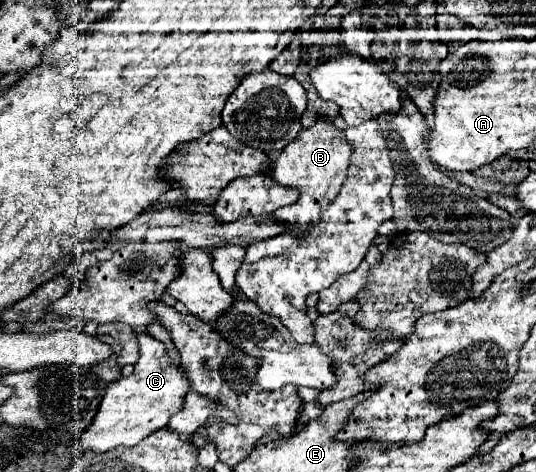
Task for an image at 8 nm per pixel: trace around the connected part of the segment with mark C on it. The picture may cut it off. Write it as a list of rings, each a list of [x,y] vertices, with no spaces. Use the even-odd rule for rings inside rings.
[[[139,332],[137,342],[139,360],[135,364],[135,372],[129,378],[119,378],[107,384],[95,420],[91,420],[91,424],[79,434],[79,446],[83,450],[107,452],[121,444],[135,446],[151,432],[165,428],[173,412],[181,408],[183,396],[189,392],[189,380],[179,362],[169,358],[163,342],[155,340],[147,332]]]

